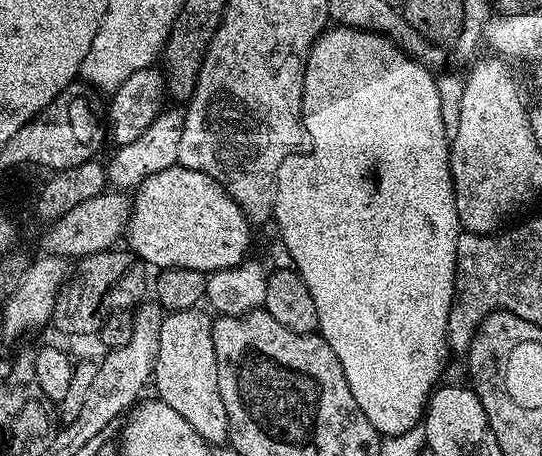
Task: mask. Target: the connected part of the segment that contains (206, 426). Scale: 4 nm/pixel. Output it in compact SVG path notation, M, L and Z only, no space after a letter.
M192 307L186 311L168 312L161 320L159 329L159 349L153 366L151 387L156 398L162 399L195 433L212 437L212 435L228 436L229 422L227 409L223 409L223 397L219 397L219 369L215 361L215 341L213 340L213 319L204 315L204 310Z

